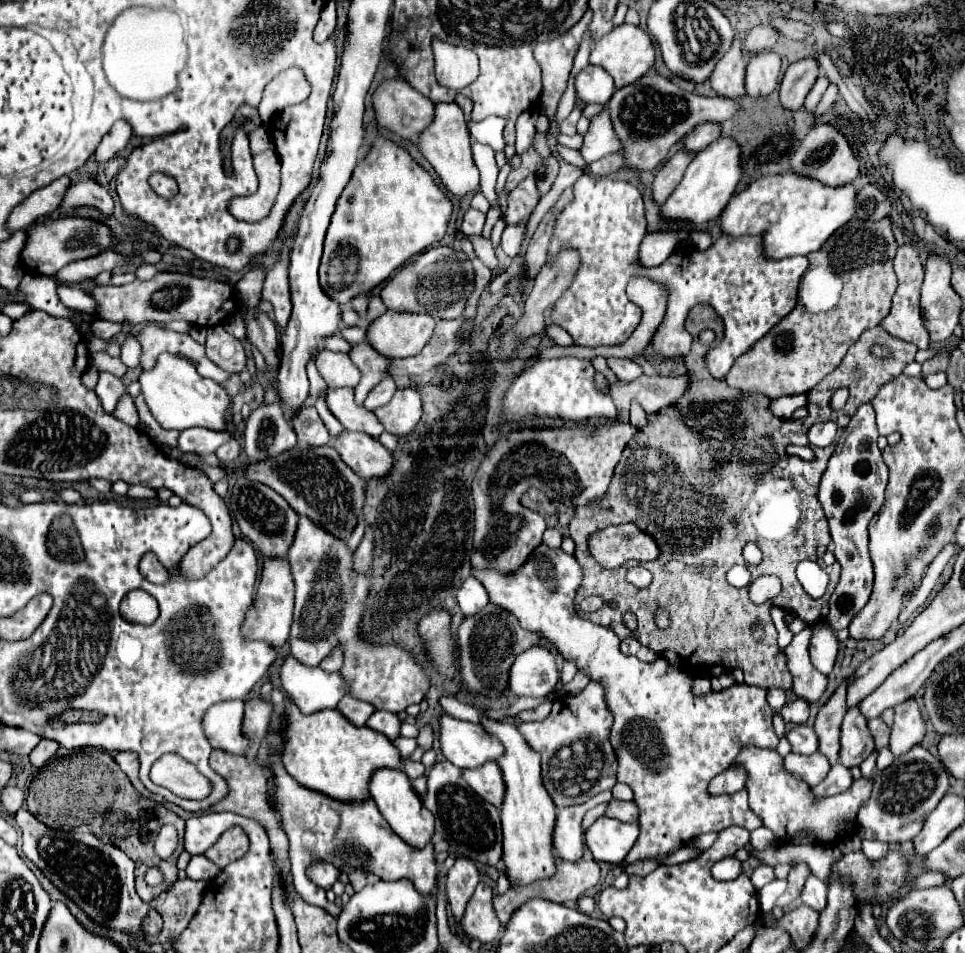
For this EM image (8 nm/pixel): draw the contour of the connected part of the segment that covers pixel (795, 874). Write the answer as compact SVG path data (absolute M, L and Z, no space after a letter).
M793 863L791 865L791 871L789 871L789 877L787 877L787 891L779 897L777 905L779 907L787 907L789 903L793 903L801 891L803 891L803 885L805 885L805 879L809 877L809 867L805 863Z

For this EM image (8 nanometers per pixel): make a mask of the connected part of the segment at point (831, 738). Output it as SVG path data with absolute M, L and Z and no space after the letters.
M845 677L841 681L841 685L835 689L835 693L829 697L829 701L825 705L819 707L819 713L815 717L815 733L819 739L819 753L825 755L829 759L831 765L837 763L839 759L839 731L841 731L841 723L845 717L845 697L847 697L847 683L849 677Z

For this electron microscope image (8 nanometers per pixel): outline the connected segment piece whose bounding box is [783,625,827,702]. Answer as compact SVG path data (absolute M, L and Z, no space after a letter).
M807 625L801 633L793 635L793 641L785 647L787 667L793 678L792 690L800 698L814 702L821 697L827 687L827 677L821 675L809 661L809 641L811 641L811 625Z

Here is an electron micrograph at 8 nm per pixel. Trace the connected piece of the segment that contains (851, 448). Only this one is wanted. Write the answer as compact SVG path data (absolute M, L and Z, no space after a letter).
M867 403L867 405L861 405L859 411L851 417L851 423L843 431L819 485L819 501L829 521L831 539L835 545L833 553L837 561L841 563L841 579L829 601L831 609L827 615L827 621L833 625L835 631L845 629L849 621L853 619L853 615L865 607L871 595L873 563L867 549L867 543L869 543L867 525L877 515L879 507L883 505L887 477L889 477L889 471L877 447L875 411L871 403Z

